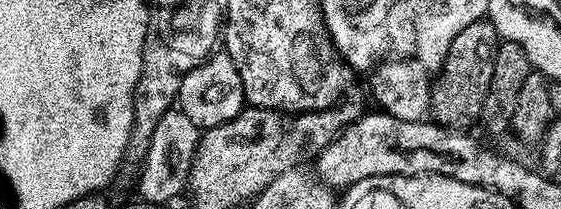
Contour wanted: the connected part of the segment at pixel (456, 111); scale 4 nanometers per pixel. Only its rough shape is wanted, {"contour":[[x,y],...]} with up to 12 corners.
{"contour":[[470,23],[435,74],[430,117],[467,130],[484,111],[498,34]]}

